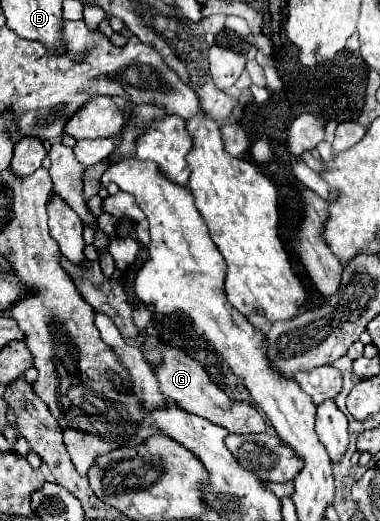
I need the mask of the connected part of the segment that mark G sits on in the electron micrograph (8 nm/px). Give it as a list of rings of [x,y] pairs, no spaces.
[[[159,342],[157,350],[161,352],[161,364],[157,364],[157,368],[153,368],[155,378],[159,382],[161,392],[173,400],[177,406],[181,406],[183,410],[195,414],[195,416],[203,416],[211,422],[217,422],[219,426],[225,426],[229,432],[235,434],[251,434],[251,432],[265,432],[265,420],[261,418],[259,410],[249,404],[249,402],[241,402],[241,400],[229,400],[229,396],[225,394],[225,390],[221,390],[203,370],[201,364],[197,364],[187,352],[183,352],[181,348],[169,346]]]

